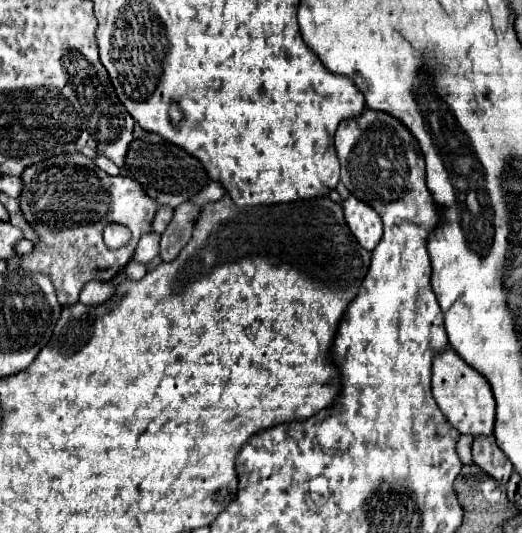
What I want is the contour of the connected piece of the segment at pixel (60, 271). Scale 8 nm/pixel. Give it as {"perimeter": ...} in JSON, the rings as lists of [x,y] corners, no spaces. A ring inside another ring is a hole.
{"perimeter":[[[65,153],[59,157],[51,157],[47,161],[29,165],[29,169],[23,171],[23,195],[19,197],[21,211],[25,219],[33,225],[33,229],[39,233],[41,243],[35,245],[35,249],[29,255],[21,257],[21,267],[33,273],[47,275],[55,289],[57,289],[57,301],[61,305],[73,305],[79,301],[79,291],[87,281],[111,281],[131,259],[135,245],[139,243],[141,235],[151,233],[151,221],[157,211],[157,201],[147,195],[147,191],[133,181],[127,175],[111,177],[105,171],[101,171],[93,159],[87,159],[79,153]],[[107,223],[123,223],[131,229],[133,237],[131,241],[121,249],[107,249],[103,243],[103,229]]]}

